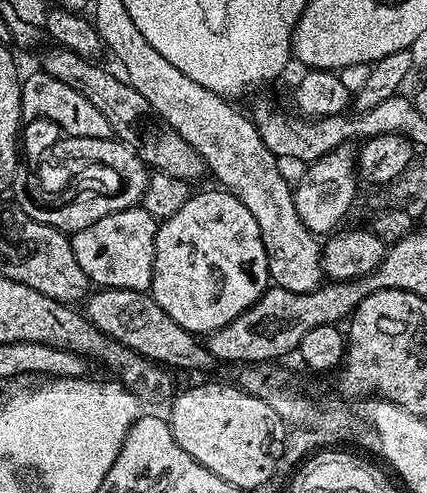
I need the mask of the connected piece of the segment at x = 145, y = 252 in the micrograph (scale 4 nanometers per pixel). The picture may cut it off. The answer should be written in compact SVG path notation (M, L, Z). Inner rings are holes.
M141 205L109 213L109 217L101 217L101 221L93 221L93 225L70 236L73 257L96 288L124 287L146 292L153 277L156 226L155 218Z

